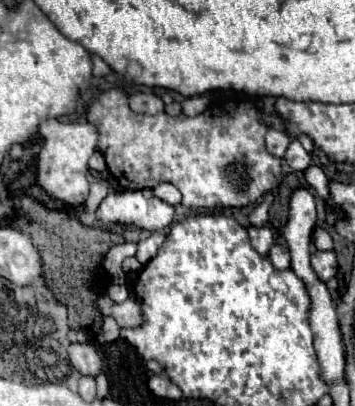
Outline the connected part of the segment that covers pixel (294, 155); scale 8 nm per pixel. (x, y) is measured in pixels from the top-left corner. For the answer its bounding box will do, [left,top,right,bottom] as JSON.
[285,140,311,170]

